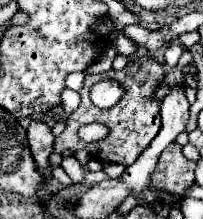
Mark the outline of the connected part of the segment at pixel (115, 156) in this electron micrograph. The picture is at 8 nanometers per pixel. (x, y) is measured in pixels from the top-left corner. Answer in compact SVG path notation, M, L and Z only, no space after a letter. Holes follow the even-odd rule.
M142 57L132 61L130 65L126 65L126 69L122 71L114 71L110 69L108 73L102 75L90 75L84 81L84 89L80 91L82 95L82 103L80 107L68 117L66 121L66 129L54 139L54 151L56 153L64 153L68 151L76 151L76 149L86 149L94 159L102 161L102 163L120 163L120 165L128 165L136 161L136 155L140 155L140 151L144 151L144 147L148 147L148 143L156 137L156 133L160 131L160 101L154 99L154 91L160 83L164 75L164 67L154 59L154 57ZM102 79L114 79L124 87L124 95L122 99L110 107L110 109L98 109L90 103L88 91L92 85L96 85ZM84 123L104 123L110 127L110 133L106 139L96 141L96 143L82 143L78 139L78 125Z

